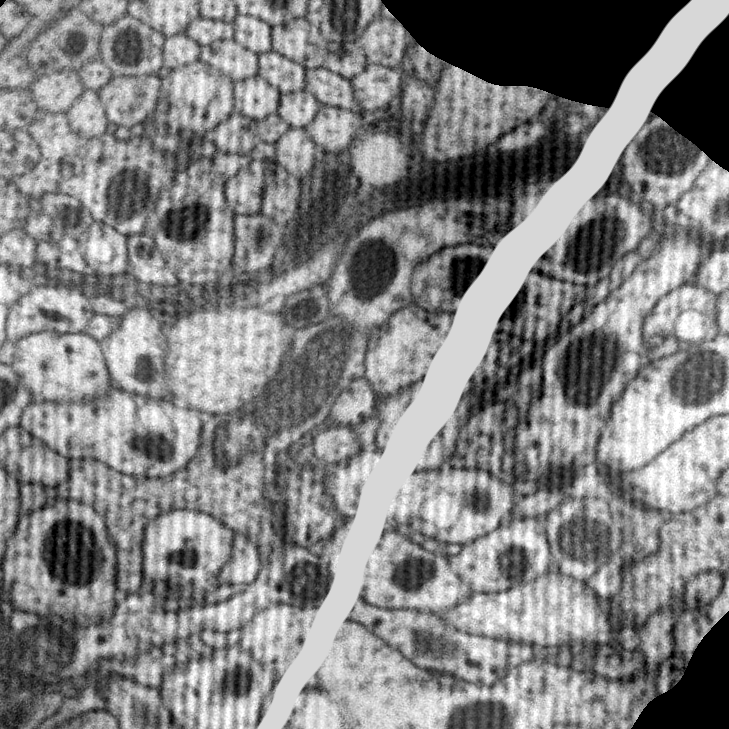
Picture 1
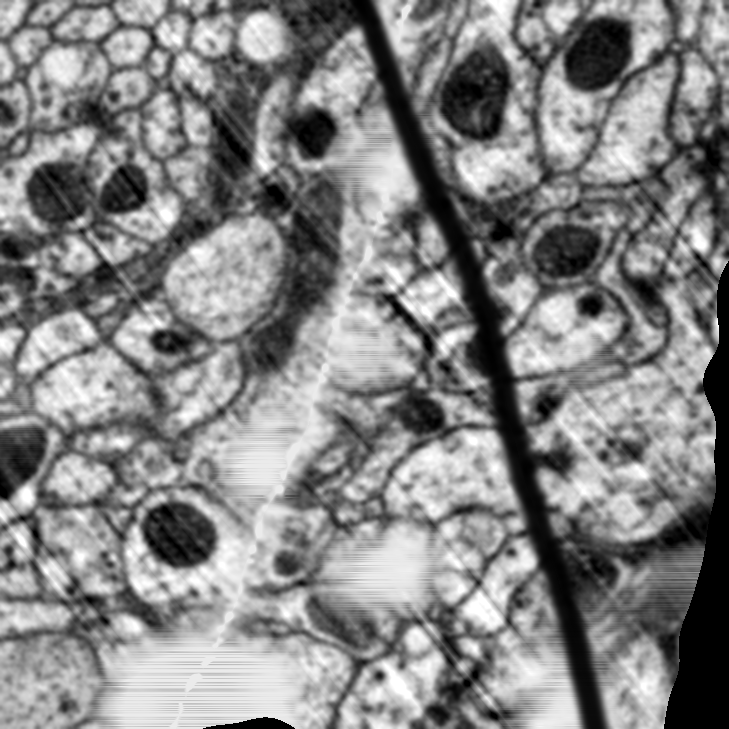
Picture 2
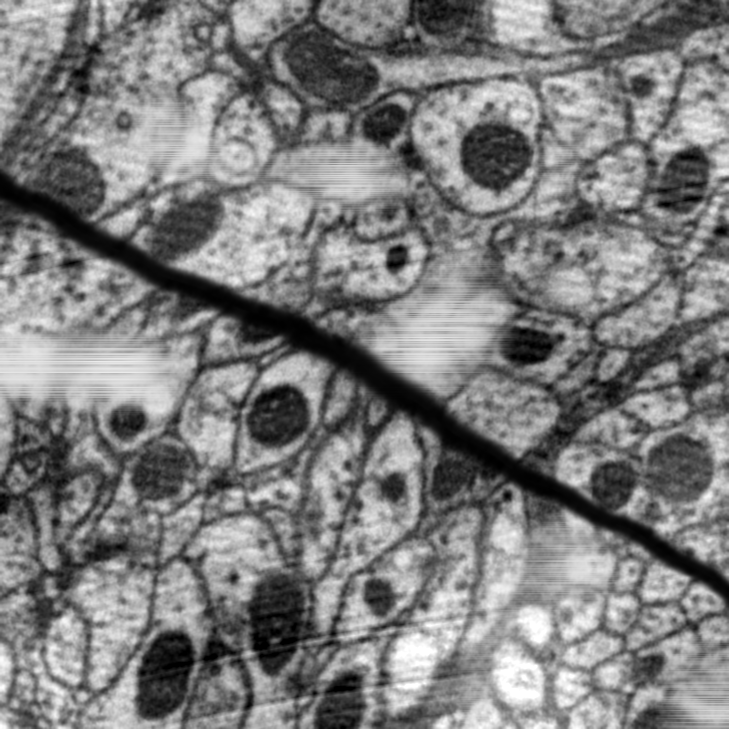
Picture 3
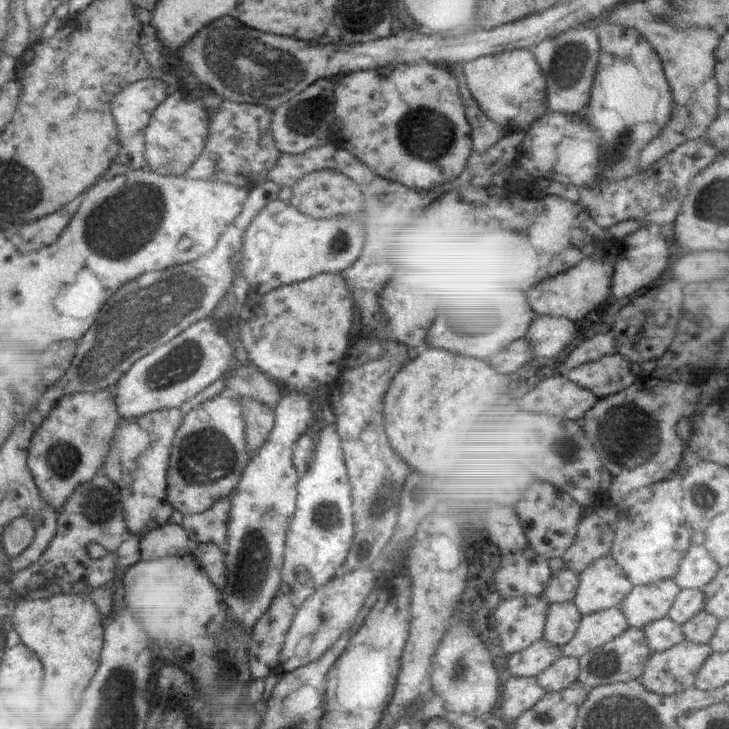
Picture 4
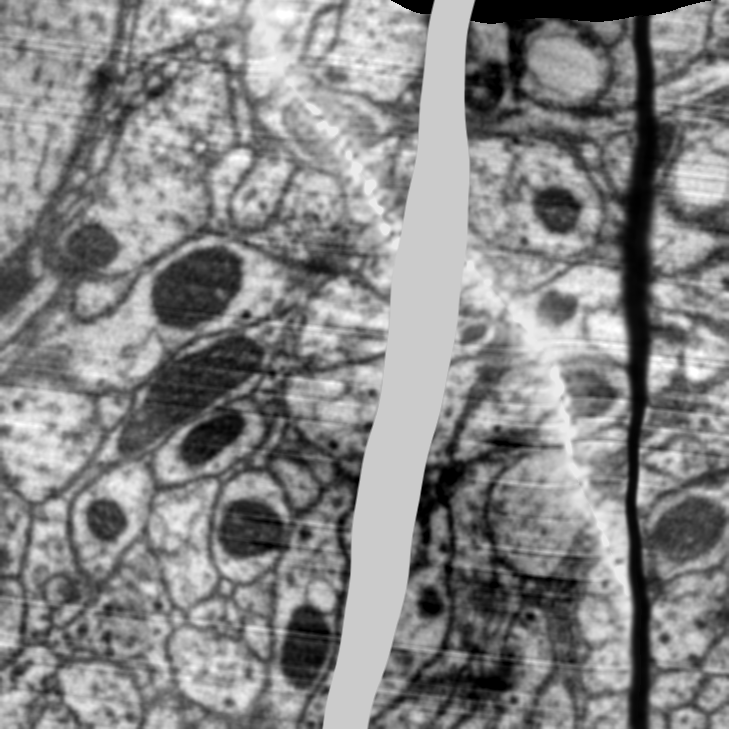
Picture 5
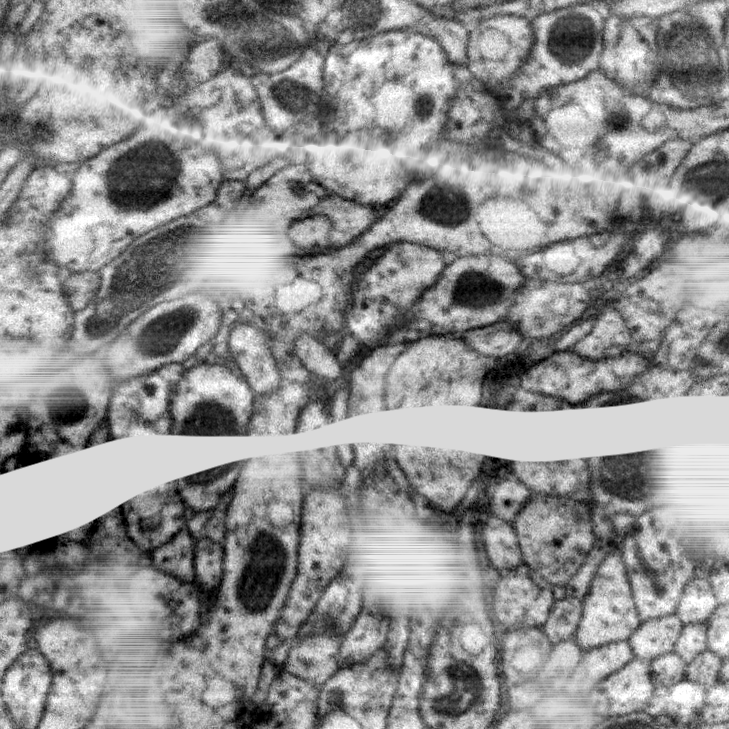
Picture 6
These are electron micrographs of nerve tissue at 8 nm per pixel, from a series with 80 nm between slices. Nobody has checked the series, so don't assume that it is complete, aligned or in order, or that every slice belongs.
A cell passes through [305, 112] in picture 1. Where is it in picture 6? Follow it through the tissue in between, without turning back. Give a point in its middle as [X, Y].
[564, 657]

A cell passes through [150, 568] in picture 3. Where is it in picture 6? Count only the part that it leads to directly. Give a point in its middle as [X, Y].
[80, 676]

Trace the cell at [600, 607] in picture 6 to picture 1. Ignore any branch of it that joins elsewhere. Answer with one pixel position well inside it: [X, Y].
[254, 96]

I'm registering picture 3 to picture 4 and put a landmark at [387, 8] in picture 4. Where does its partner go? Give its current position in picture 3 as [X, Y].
[467, 21]

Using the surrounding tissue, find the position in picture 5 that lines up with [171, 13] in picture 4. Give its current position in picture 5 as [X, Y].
[258, 80]

